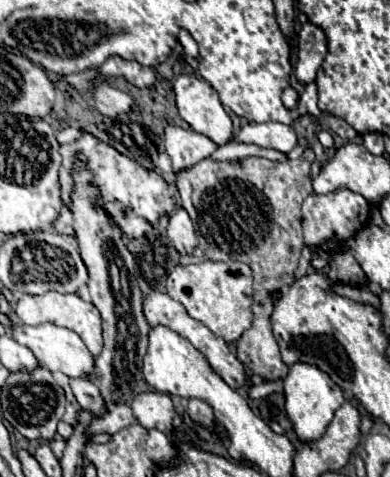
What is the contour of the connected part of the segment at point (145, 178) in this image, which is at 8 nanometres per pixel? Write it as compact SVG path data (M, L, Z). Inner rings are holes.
M83 134L77 142L63 144L61 156L63 156L63 166L61 166L61 172L59 172L59 182L61 182L63 210L61 210L61 216L55 222L55 230L61 232L61 234L73 236L73 218L71 218L71 212L67 210L69 192L71 192L71 162L73 162L73 158L85 160L87 166L95 172L95 184L101 190L101 202L107 208L113 222L121 228L123 236L129 236L129 238L143 236L153 226L153 222L157 222L157 218L161 214L171 214L175 210L175 198L167 190L165 180L157 172L141 168L137 162L119 154L115 148L97 140L91 134Z

